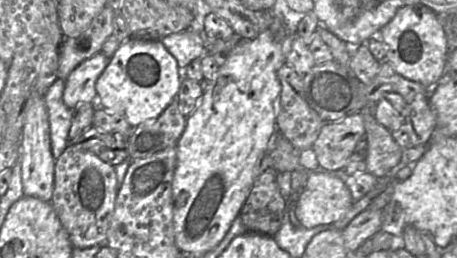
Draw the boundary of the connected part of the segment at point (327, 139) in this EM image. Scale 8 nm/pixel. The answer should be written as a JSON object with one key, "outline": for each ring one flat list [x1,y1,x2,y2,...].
{"outline":[[360,113,325,124,311,148,316,154,319,169,343,170,365,133,364,118]]}

